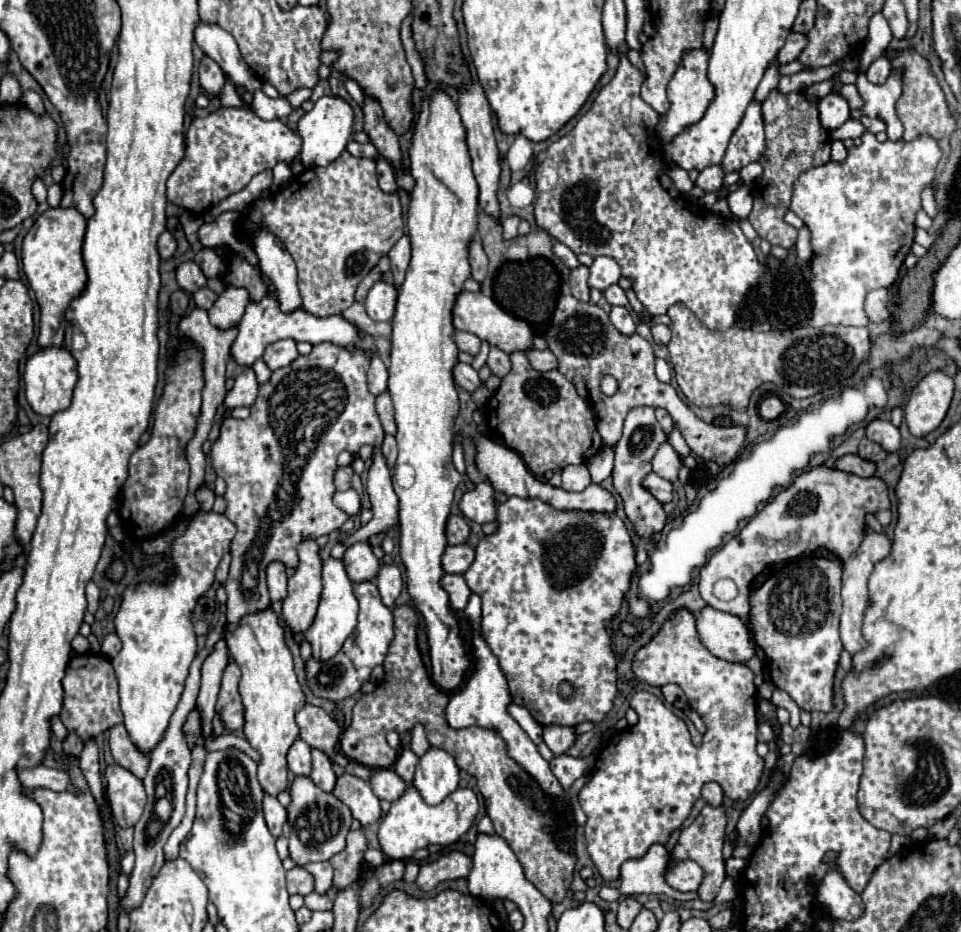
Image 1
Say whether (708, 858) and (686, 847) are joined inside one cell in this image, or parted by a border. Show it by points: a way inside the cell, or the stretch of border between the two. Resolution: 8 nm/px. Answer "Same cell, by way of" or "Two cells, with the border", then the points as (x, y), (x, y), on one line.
Same cell, by way of (696, 849)

